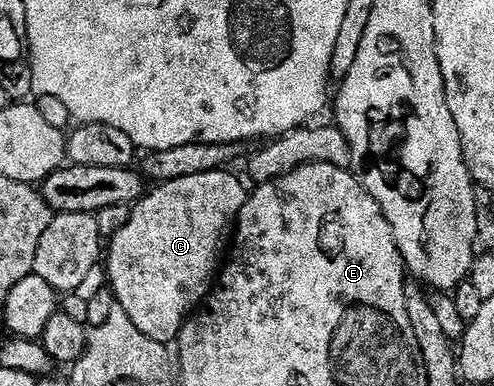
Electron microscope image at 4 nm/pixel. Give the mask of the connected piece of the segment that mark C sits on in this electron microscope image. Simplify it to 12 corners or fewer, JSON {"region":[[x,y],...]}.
{"region":[[164,181],[109,238],[109,288],[164,346],[206,300],[248,189]]}

